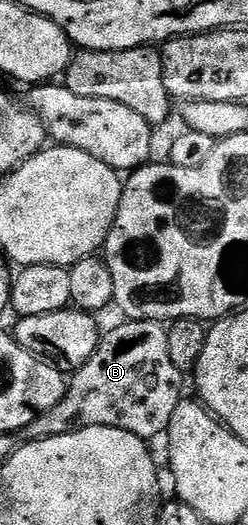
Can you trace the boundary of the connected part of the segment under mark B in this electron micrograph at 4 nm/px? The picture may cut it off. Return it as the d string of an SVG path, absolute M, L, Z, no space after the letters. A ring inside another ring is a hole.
M127 319L126 324L122 324L119 328L114 328L110 333L103 335L98 341L96 350L92 354L92 358L88 358L88 362L84 362L84 366L77 369L69 377L66 385L66 393L60 398L60 402L56 402L56 406L52 406L52 410L42 412L27 428L22 429L20 436L23 441L29 442L31 440L43 440L44 438L52 438L60 434L68 434L76 430L84 430L85 428L95 428L96 426L108 426L116 430L128 430L128 434L136 434L140 439L147 442L153 441L153 436L158 436L169 429L172 422L172 414L176 414L176 406L179 400L183 399L184 392L182 392L182 380L184 380L183 373L176 370L176 366L172 366L172 357L168 354L168 334L166 328L157 320L131 320Z

